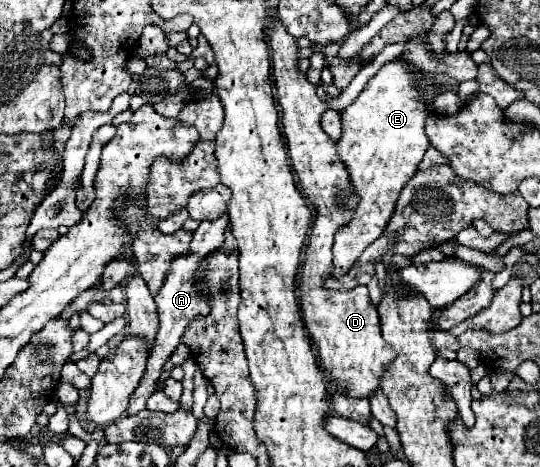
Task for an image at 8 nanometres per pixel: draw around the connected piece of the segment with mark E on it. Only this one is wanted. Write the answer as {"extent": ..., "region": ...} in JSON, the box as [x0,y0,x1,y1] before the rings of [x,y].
{"extent":[333,36,477,278],"region":[[[427,36],[411,38],[407,40],[403,54],[387,62],[365,84],[357,100],[343,110],[343,136],[337,140],[337,152],[347,164],[351,184],[361,200],[351,224],[343,226],[335,234],[333,278],[347,274],[363,250],[381,236],[385,224],[393,216],[401,188],[407,184],[407,180],[413,178],[429,148],[429,138],[425,134],[425,118],[429,110],[419,92],[421,82],[417,76],[413,76],[415,72],[451,74],[457,82],[465,82],[477,76],[477,64],[471,60],[469,52],[449,54],[443,50],[441,54],[435,54]]]}

